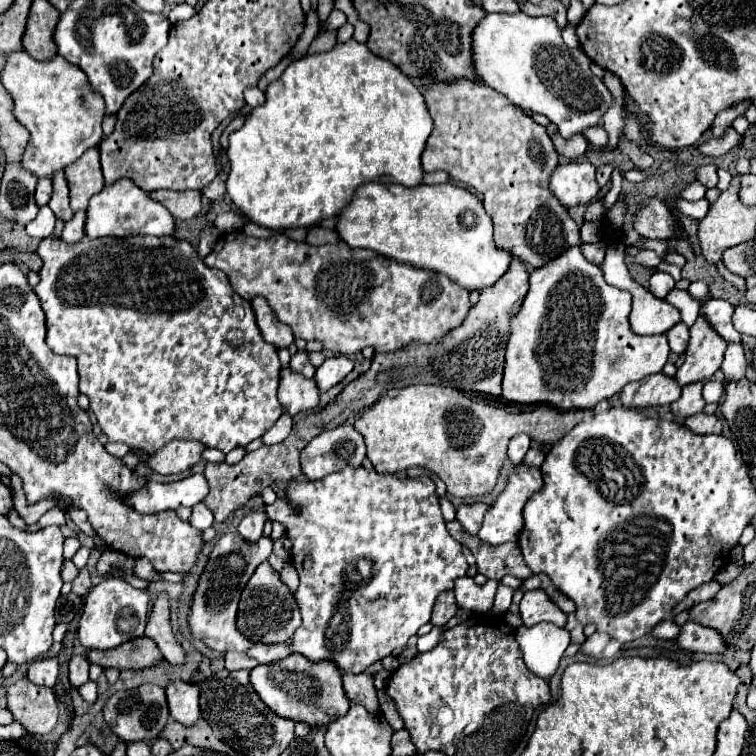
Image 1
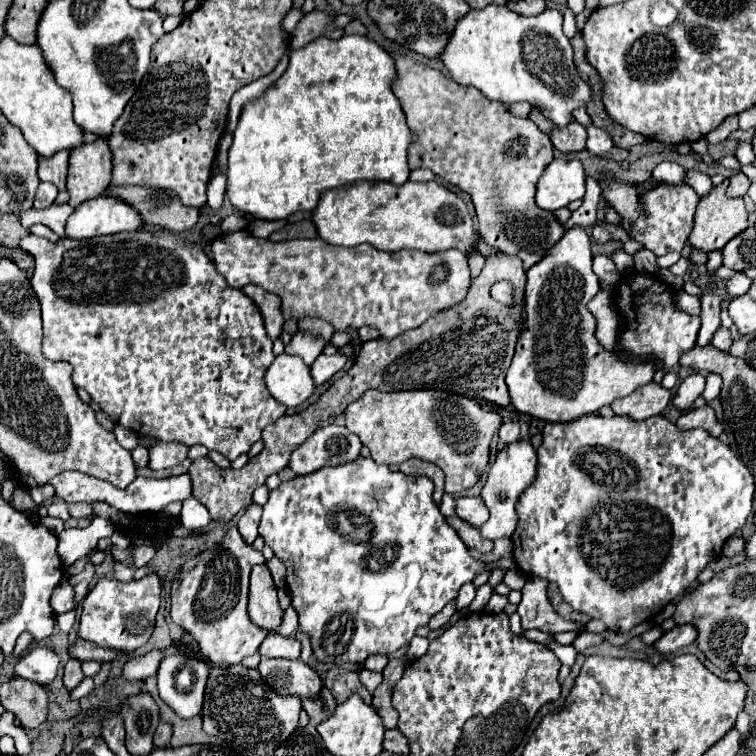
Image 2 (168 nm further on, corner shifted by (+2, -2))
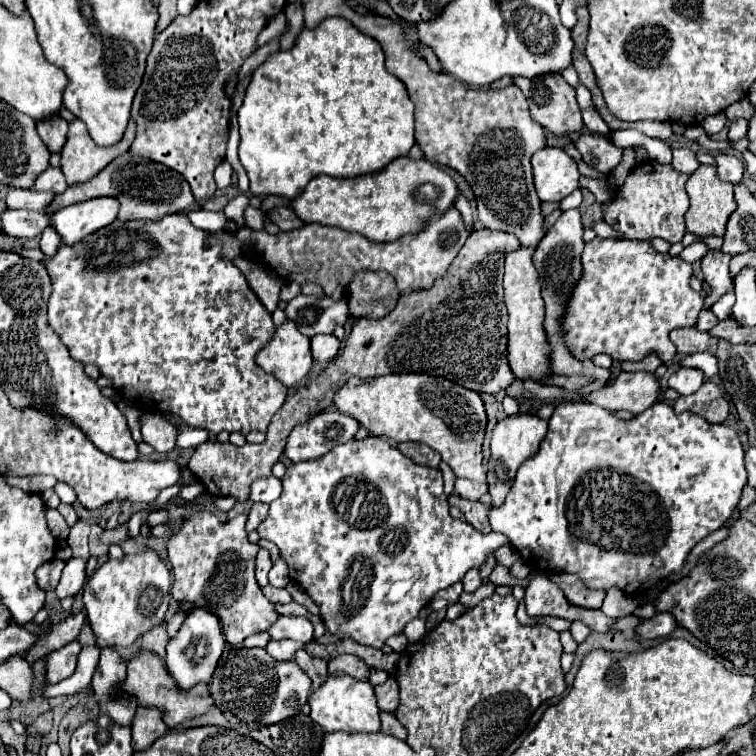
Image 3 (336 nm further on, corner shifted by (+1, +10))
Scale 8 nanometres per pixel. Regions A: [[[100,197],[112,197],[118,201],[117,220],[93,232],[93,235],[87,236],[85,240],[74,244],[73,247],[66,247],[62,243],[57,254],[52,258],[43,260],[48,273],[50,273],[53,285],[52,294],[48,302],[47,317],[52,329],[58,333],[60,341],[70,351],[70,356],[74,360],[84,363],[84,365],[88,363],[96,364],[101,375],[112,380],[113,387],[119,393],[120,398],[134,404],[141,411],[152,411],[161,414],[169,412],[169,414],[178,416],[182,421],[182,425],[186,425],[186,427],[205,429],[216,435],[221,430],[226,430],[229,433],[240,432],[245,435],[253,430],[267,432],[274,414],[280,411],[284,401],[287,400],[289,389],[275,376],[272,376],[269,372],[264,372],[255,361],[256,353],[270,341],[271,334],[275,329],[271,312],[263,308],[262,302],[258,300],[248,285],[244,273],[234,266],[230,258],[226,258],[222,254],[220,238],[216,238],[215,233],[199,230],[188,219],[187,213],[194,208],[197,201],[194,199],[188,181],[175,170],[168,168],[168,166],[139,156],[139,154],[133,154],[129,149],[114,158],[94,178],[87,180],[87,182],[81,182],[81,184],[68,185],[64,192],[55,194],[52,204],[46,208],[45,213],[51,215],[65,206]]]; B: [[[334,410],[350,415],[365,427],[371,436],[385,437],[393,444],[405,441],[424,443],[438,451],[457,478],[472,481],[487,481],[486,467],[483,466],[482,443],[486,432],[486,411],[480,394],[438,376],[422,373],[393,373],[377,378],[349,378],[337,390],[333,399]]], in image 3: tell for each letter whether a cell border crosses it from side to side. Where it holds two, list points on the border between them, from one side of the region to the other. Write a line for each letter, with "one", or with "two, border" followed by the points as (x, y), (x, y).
A: two, border (186, 213), (178, 212), (164, 215), (160, 219), (155, 220), (117, 220)
B: one

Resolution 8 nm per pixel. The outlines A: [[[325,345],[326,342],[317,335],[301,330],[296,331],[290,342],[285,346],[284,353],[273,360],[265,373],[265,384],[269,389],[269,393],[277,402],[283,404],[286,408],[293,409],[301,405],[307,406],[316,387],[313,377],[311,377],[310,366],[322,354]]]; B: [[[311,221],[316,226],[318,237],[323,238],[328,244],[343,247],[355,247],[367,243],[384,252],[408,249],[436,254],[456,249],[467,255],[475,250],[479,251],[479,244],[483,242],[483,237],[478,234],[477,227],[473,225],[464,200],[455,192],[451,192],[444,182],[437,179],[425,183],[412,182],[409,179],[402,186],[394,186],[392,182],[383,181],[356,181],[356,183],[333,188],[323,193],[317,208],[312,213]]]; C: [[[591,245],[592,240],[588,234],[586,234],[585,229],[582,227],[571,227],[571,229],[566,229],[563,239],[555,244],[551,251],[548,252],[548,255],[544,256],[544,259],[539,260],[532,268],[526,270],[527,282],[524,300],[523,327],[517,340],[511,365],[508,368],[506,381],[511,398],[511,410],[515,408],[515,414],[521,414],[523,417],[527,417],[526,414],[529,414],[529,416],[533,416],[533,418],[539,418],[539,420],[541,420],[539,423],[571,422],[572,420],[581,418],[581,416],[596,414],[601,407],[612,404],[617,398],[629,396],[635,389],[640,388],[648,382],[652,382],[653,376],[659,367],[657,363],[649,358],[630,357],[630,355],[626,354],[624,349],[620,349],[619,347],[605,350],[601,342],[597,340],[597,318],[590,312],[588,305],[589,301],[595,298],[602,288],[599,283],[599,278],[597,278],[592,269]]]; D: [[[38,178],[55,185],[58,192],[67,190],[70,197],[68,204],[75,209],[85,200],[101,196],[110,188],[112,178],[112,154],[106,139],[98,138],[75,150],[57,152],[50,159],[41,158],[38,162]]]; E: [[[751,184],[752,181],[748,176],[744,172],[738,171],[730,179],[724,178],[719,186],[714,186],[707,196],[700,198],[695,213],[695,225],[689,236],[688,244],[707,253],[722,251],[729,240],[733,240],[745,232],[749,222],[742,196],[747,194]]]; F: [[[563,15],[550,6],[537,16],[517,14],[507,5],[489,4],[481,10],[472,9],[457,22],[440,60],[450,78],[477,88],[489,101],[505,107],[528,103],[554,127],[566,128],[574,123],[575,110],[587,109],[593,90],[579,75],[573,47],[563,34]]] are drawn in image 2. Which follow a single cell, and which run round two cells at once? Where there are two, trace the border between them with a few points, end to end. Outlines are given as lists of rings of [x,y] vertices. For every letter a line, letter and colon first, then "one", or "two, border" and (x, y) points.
A: two, border (284, 353), (298, 356), (309, 367)
B: one
C: one
D: two, border (70, 151), (67, 159), (66, 189)
E: two, border (730, 179), (725, 191), (731, 197), (741, 198)
F: one

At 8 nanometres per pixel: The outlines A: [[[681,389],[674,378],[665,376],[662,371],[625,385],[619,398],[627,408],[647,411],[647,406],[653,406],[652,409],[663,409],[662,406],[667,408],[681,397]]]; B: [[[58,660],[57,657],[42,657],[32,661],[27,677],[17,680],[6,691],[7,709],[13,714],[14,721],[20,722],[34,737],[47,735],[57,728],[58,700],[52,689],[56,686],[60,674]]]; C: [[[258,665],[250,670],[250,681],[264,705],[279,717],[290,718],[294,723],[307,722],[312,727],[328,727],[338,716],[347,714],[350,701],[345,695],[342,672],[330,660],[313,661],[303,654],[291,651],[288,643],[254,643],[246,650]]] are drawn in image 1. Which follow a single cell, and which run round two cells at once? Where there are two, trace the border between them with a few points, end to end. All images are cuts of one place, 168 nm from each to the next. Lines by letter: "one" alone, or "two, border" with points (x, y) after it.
A: one
B: two, border (26, 677), (35, 684), (52, 688)
C: two, border (292, 652), (276, 661), (258, 664)

